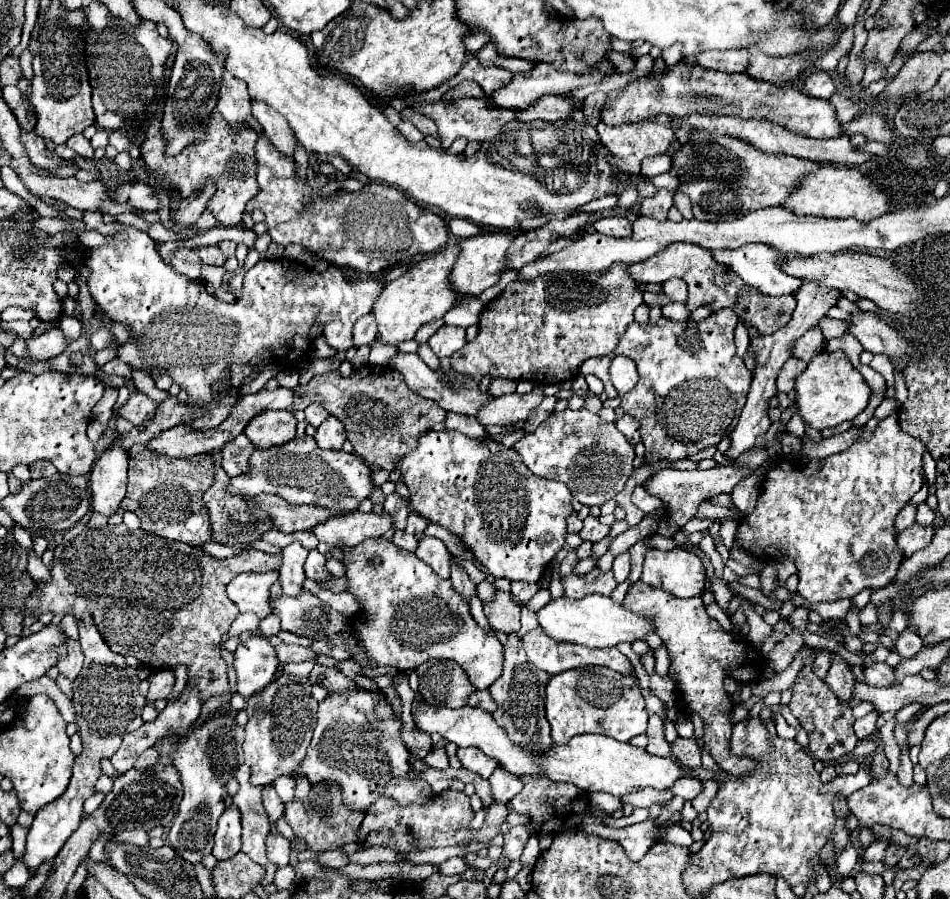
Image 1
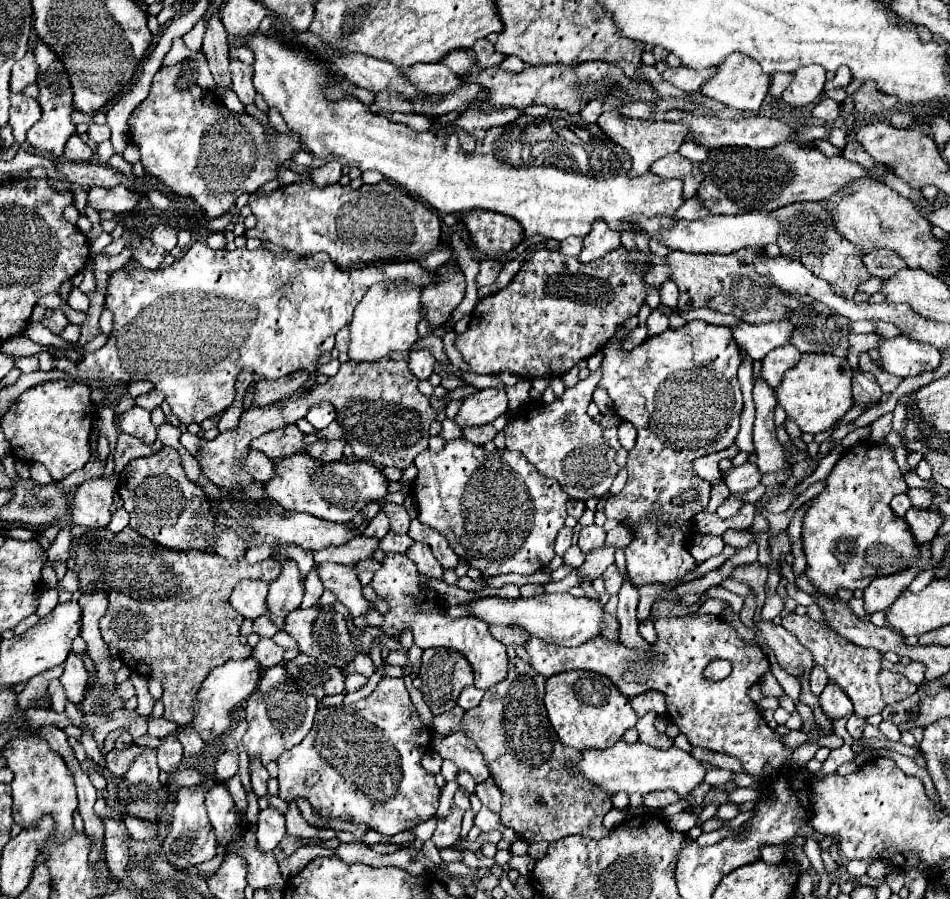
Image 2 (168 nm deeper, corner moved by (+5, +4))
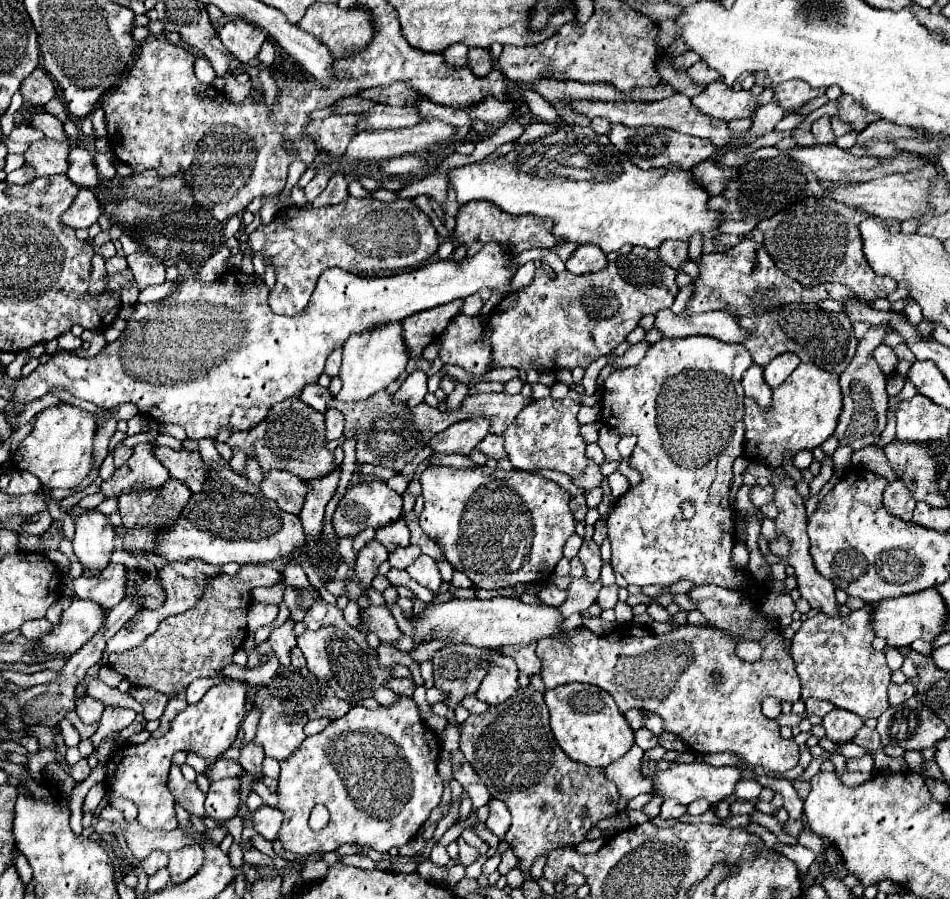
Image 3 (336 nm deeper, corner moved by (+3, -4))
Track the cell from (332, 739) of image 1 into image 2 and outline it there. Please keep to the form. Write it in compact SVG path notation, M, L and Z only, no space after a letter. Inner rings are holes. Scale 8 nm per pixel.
M383 677L369 697L353 705L319 707L309 735L297 747L285 751L277 759L279 797L303 797L323 819L351 821L389 837L405 829L413 829L415 825L435 817L439 805L439 787L435 783L435 775L427 773L421 765L421 757L425 755L425 743L429 749L431 741L433 731L419 719L403 679Z

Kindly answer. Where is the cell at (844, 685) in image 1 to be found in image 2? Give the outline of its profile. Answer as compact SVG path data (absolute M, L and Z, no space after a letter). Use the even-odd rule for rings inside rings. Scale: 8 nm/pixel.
M827 685L819 697L819 703L821 703L823 713L831 721L853 713L853 703L849 703L849 697L845 695L845 691L837 689L837 685Z

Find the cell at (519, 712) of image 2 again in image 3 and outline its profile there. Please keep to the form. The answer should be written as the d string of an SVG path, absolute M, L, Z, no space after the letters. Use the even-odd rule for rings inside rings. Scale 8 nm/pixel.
M533 685L519 689L515 697L509 697L499 705L491 705L481 715L469 715L467 721L461 725L459 749L463 751L471 767L479 773L491 797L505 801L505 805L509 807L511 827L505 835L505 841L511 845L515 857L521 861L523 867L531 867L535 857L541 853L551 853L557 847L577 845L585 841L587 833L599 821L609 819L617 813L617 787L607 779L603 769L573 761L561 751L549 727L549 709L545 705L543 693L537 691Z

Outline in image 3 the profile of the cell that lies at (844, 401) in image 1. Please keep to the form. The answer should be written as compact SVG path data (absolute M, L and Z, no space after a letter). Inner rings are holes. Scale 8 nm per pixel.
M801 363L779 387L773 389L771 411L759 411L753 399L745 399L745 457L749 461L763 461L769 467L779 465L779 451L797 453L801 449L815 449L827 441L841 415L841 387L839 375L819 369L811 363Z

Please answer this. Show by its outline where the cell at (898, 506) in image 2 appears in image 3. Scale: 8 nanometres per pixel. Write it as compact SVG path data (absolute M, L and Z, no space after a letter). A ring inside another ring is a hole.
M901 481L889 483L889 487L883 493L883 505L891 515L895 515L903 521L911 521L915 501L911 499L911 493L907 491L907 487Z

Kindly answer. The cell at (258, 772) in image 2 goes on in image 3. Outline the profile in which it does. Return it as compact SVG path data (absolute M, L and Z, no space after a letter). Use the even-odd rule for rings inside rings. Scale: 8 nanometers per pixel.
M249 743L241 749L241 765L247 773L251 773L253 777L257 779L263 779L263 773L261 773L261 765L263 765L263 747L255 745L255 743Z

